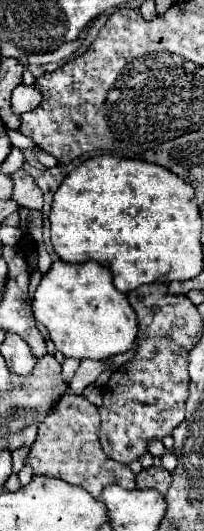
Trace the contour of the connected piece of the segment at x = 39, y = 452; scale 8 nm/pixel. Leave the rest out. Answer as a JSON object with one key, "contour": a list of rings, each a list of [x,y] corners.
{"contour":[[[67,391],[39,425],[37,439],[27,453],[25,465],[33,469],[33,475],[57,477],[71,485],[79,485],[93,497],[99,497],[105,485],[121,485],[123,489],[135,489],[135,475],[123,463],[109,459],[99,443],[99,413],[97,407],[83,395]]]}

